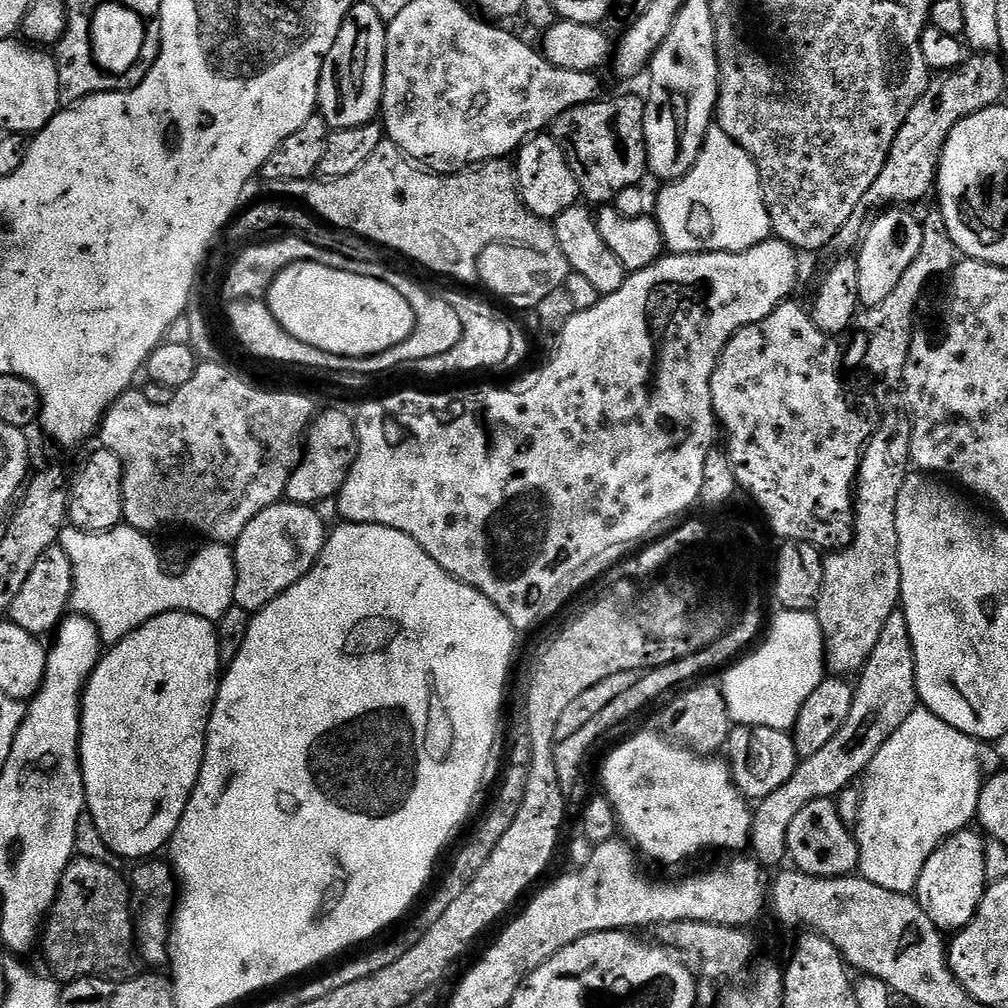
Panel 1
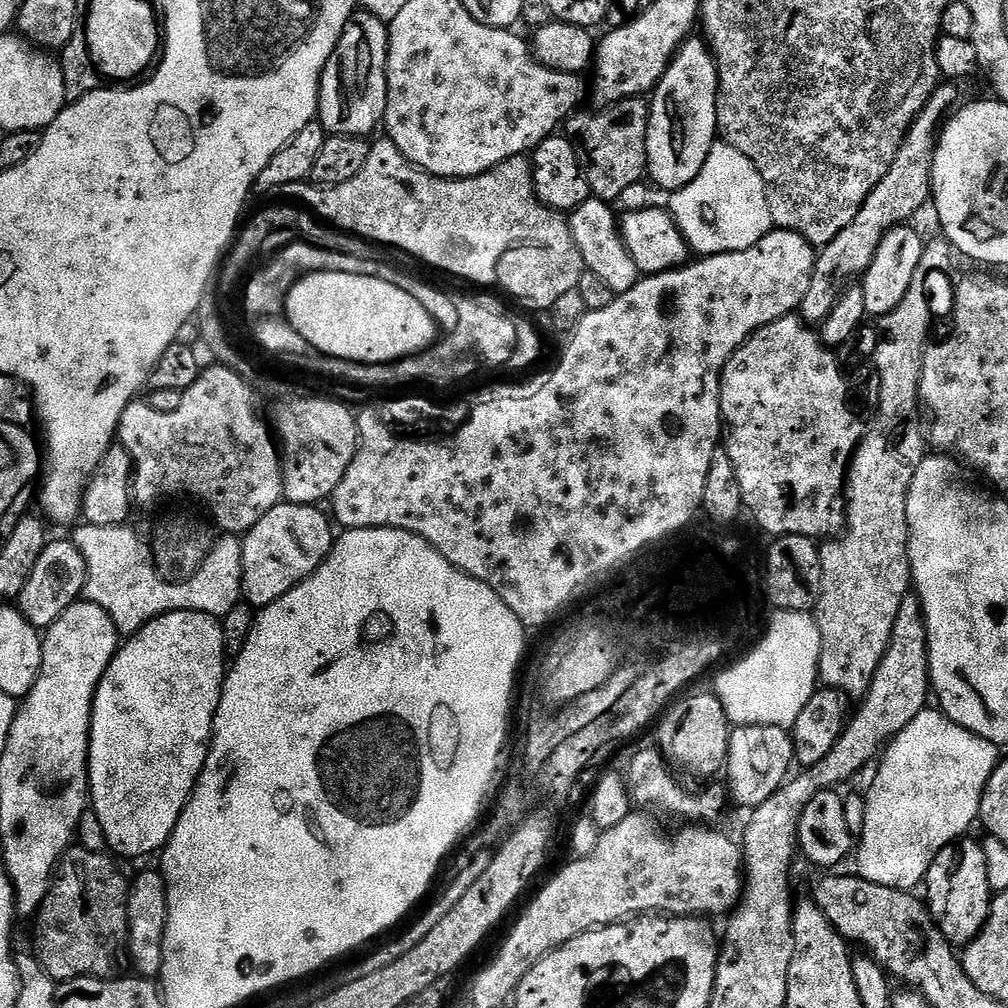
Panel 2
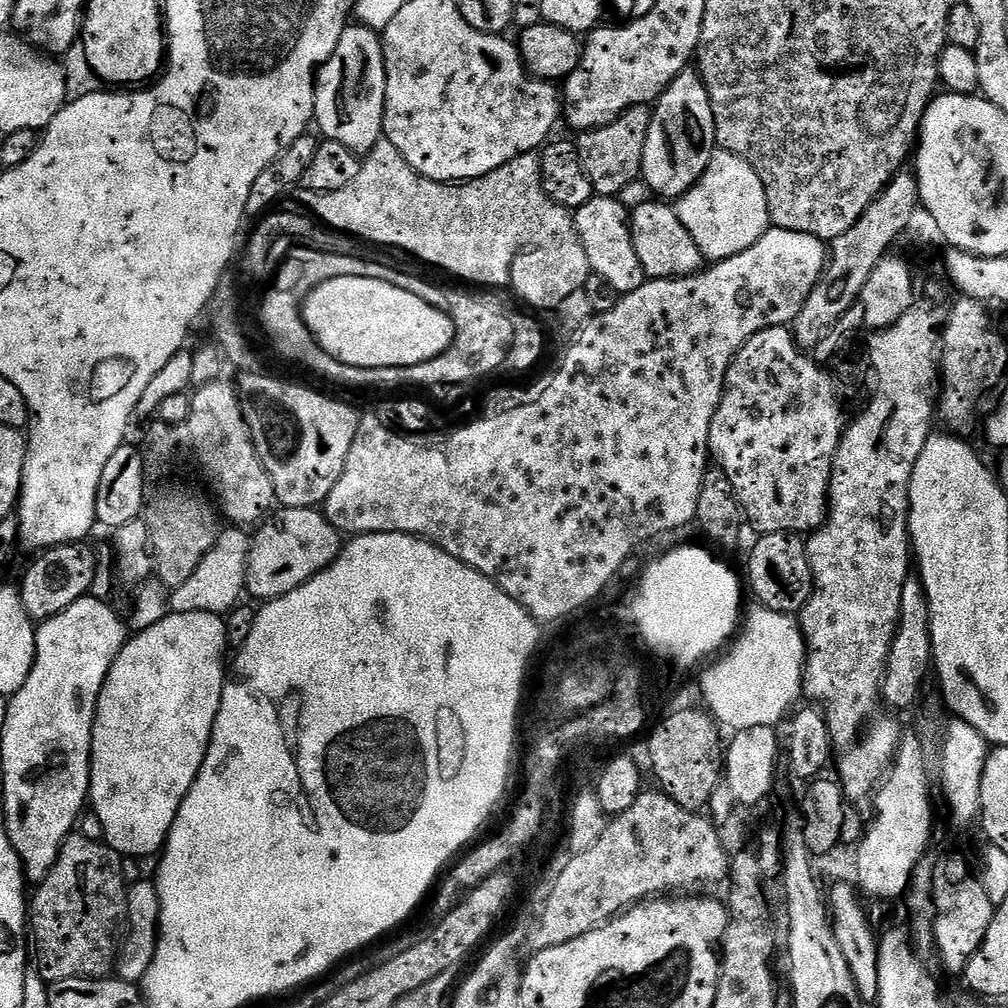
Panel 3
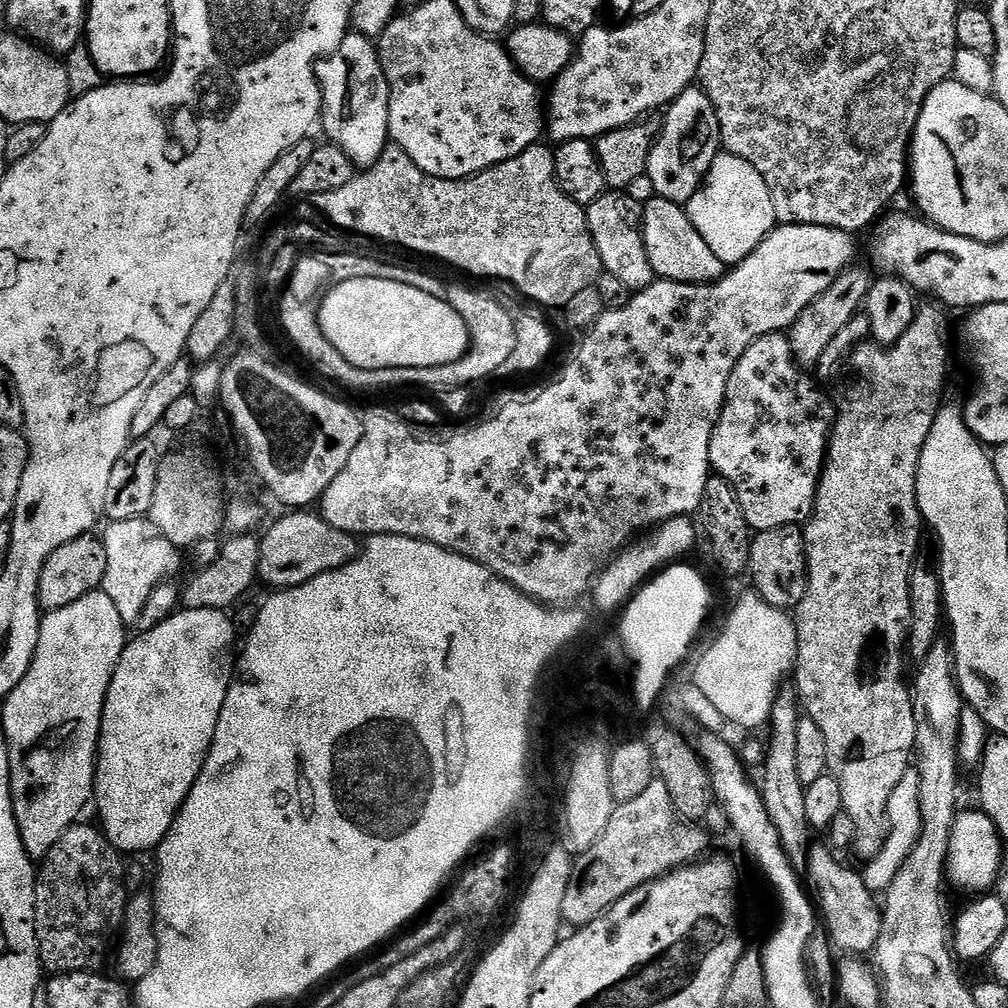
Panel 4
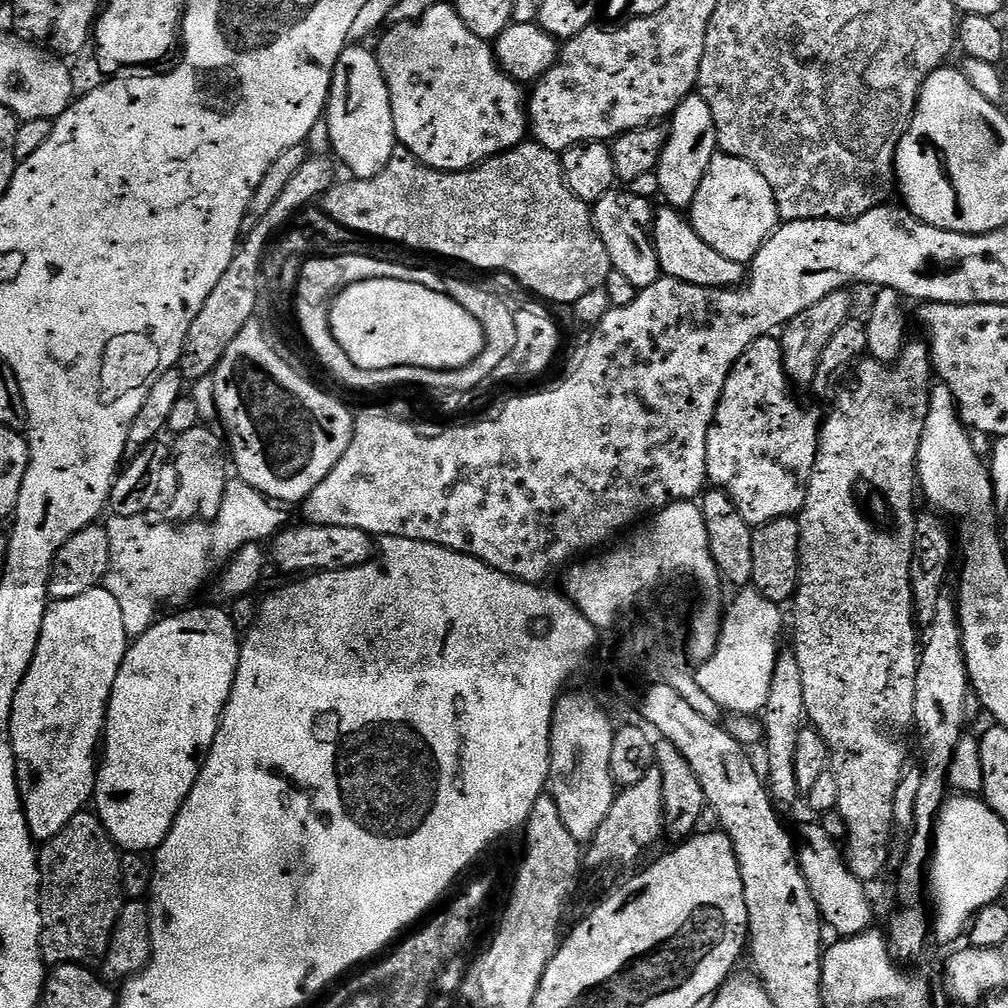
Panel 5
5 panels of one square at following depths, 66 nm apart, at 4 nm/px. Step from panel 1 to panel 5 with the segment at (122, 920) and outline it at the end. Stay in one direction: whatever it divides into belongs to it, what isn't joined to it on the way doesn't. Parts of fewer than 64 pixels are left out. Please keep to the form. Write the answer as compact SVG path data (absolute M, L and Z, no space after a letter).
M95 811L79 812L53 840L39 849L40 861L40 913L44 929L40 949L45 965L82 964L91 965L91 960L103 961L108 955L108 940L124 908L126 897L121 876L121 853L104 829L104 823Z

